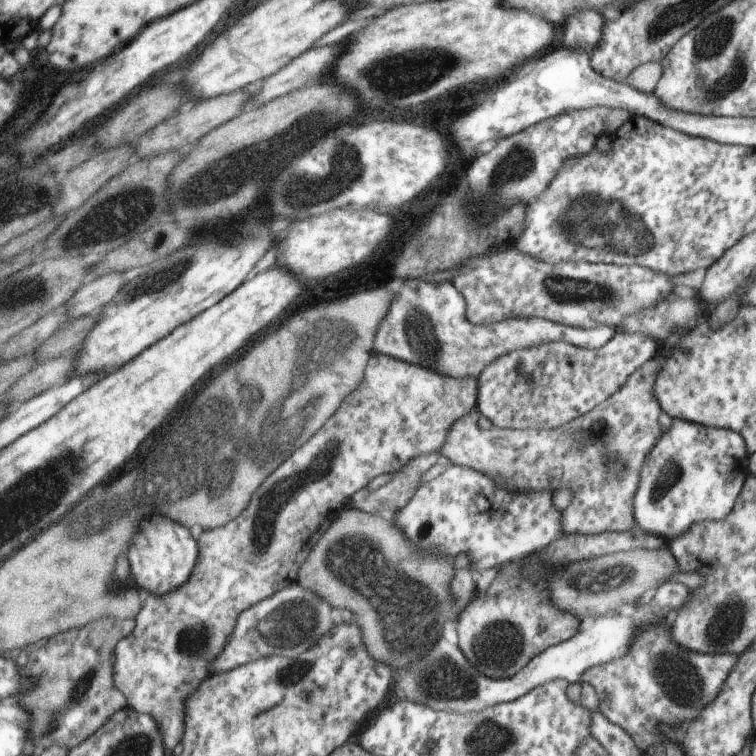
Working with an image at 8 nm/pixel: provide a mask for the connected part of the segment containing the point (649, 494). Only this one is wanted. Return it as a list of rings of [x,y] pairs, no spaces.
[[[677,417],[671,419],[671,425],[658,439],[659,444],[651,447],[651,456],[647,456],[647,464],[643,464],[643,480],[638,482],[639,492],[634,492],[634,522],[644,531],[661,537],[667,544],[677,535],[682,535],[691,524],[723,518],[731,510],[745,482],[749,455],[739,433]]]

